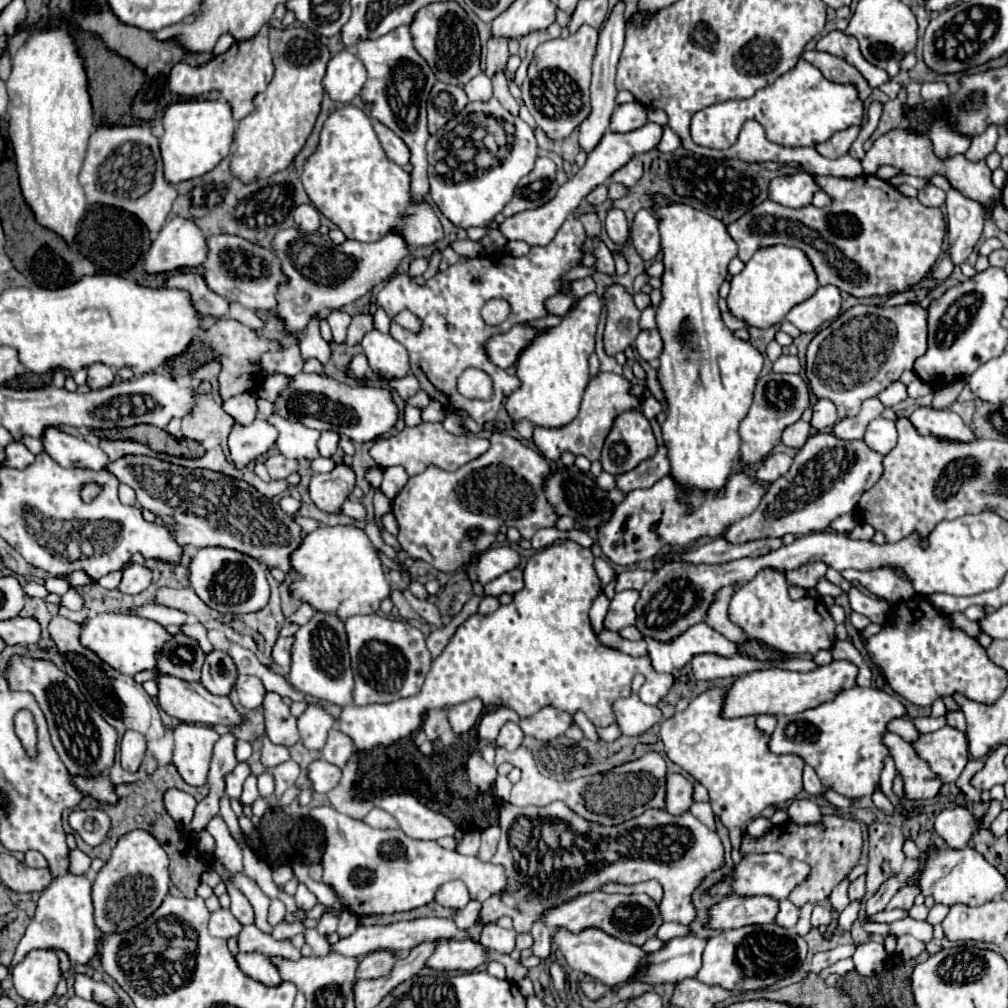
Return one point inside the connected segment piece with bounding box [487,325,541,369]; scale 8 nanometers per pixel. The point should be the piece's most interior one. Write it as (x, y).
(503, 349)

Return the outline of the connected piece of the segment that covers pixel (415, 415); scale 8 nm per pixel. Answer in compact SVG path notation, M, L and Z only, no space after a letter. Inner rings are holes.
M407 405L407 407L405 407L405 413L403 413L403 419L405 419L405 423L407 423L409 427L421 425L421 423L423 423L423 419L421 419L421 409Z

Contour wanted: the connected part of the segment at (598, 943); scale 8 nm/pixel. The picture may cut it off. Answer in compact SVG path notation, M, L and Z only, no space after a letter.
M559 929L555 933L555 941L559 943L563 957L575 971L583 971L585 975L591 975L609 987L615 987L619 983L629 983L635 977L635 973L639 973L643 961L647 961L647 953L641 947L619 941L619 939L603 933L601 929L585 929L581 933L571 933L571 931Z

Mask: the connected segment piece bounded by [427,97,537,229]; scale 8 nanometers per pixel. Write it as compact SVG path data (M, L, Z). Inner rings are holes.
M491 97L487 103L469 103L467 109L475 109L475 113L491 113L493 117L503 117L505 121L511 121L511 125L515 125L515 141L511 145L511 153L509 157L503 161L503 165L497 165L489 169L479 172L479 174L463 182L455 183L455 181L447 181L443 177L439 177L435 173L435 169L431 169L431 165L435 165L435 145L433 139L429 141L429 183L431 183L431 197L437 203L437 207L441 209L441 213L457 227L461 229L469 229L469 227L485 227L487 223L493 221L493 217L497 213L503 211L503 207L511 201L513 191L519 183L519 179L523 175L527 175L533 169L533 163L537 159L537 141L535 141L535 133L529 125L523 123L523 127L515 123L515 117L509 115L495 97Z

